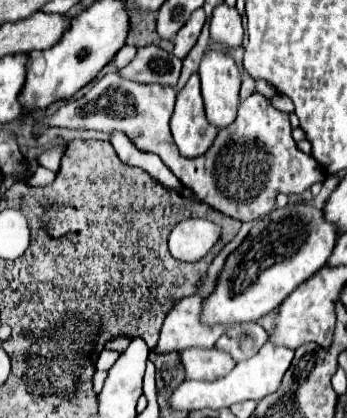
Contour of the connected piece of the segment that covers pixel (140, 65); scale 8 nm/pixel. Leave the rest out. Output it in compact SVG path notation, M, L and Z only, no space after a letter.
M142 46L138 48L134 60L118 72L122 78L132 82L176 86L180 76L180 58L158 46Z

